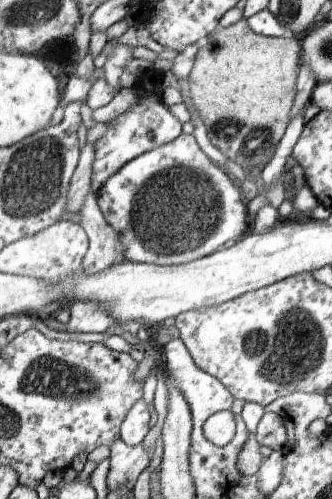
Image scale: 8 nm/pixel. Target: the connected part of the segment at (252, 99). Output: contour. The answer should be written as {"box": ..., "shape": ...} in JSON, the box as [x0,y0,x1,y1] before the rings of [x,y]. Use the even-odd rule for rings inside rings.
{"box":[188,16,302,168],"shape":[[[244,16],[208,35],[200,43],[193,70],[190,71],[188,86],[194,108],[198,110],[202,122],[209,129],[209,137],[232,162],[242,168],[266,166],[276,152],[278,142],[286,132],[290,120],[290,110],[296,96],[296,82],[301,67],[302,47],[294,37],[262,36],[250,28]]]}

